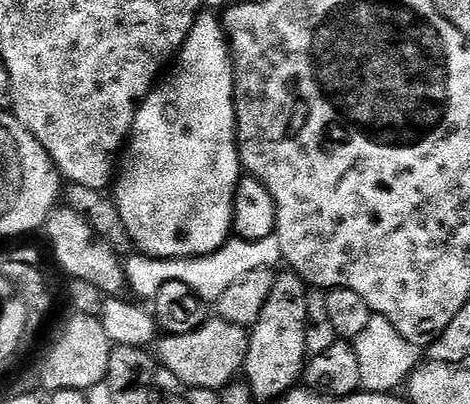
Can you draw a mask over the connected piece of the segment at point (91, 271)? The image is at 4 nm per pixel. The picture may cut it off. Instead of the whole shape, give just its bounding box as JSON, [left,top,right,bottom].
[46,204,128,296]

